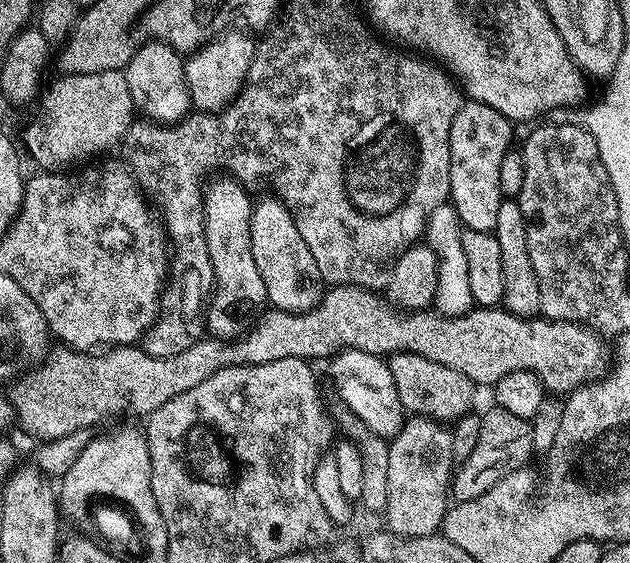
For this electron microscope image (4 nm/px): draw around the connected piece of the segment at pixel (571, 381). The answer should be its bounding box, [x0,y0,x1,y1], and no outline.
[16,286,612,440]

